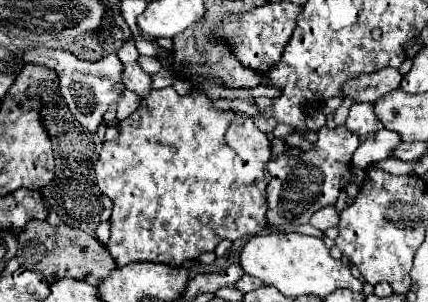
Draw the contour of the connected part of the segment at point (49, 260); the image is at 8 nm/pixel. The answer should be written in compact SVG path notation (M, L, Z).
M36 218L30 220L26 228L18 234L16 258L20 260L20 266L42 272L50 284L62 278L74 278L98 286L98 282L102 282L102 278L106 278L106 274L110 274L110 270L116 266L110 252L90 234L74 230L66 224L50 226L46 220L36 220Z

